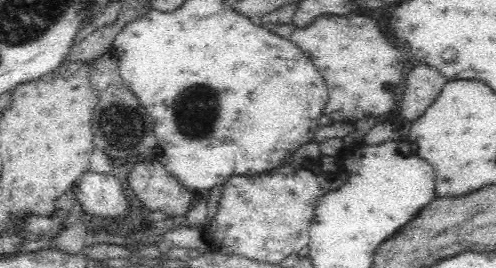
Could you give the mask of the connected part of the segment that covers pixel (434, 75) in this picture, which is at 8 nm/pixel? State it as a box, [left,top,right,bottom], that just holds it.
[401,64,447,122]

